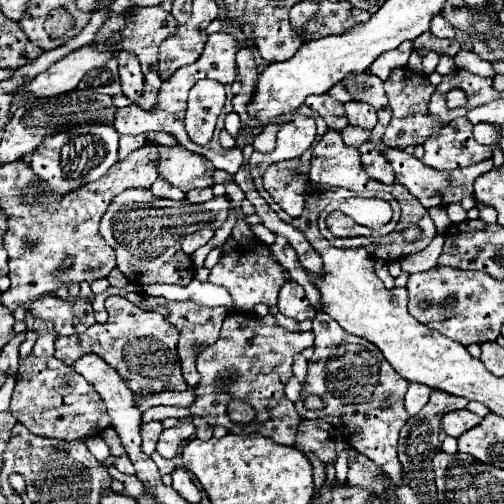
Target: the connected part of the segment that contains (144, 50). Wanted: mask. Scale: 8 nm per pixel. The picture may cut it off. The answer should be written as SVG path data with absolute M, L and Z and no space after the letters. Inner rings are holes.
M140 7L136 9L134 13L134 21L130 21L130 25L122 25L122 15L120 13L114 13L106 19L106 23L98 29L96 33L96 43L102 43L106 41L106 37L110 37L110 33L114 33L114 29L122 29L122 49L126 51L134 51L140 59L140 65L142 65L142 73L144 73L144 91L140 95L140 99L136 101L138 107L150 111L156 107L156 97L158 97L158 89L162 85L162 79L158 75L158 45L162 45L162 41L172 35L176 29L178 29L178 23L176 19L170 15L170 13L164 13L162 7Z

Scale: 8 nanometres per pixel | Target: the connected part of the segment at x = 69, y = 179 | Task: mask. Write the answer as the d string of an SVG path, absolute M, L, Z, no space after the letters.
M78 125L66 133L56 133L54 137L48 137L38 151L32 153L30 167L34 175L44 181L54 195L68 195L100 177L106 175L106 171L118 161L118 133L114 127L108 125Z

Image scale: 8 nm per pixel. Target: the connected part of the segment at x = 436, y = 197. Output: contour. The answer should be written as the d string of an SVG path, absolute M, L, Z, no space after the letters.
M382 145L382 151L386 151L388 161L394 167L396 173L396 183L402 183L426 209L430 207L446 207L450 203L460 203L464 197L474 197L474 179L482 173L488 173L494 163L492 159L484 159L480 163L468 165L464 169L452 169L452 171L438 171L438 169L430 169L428 165L424 165L420 159L416 159L414 155L408 155L406 151L400 149L390 149L386 145Z

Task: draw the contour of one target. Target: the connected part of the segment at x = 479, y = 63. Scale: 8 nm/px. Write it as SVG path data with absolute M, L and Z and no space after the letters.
M460 51L456 57L454 57L454 61L456 61L456 67L458 69L466 69L466 71L470 71L470 73L474 73L474 75L480 75L480 77L494 77L496 75L496 71L494 71L494 67L488 63L488 61L482 61L476 53L472 53L472 51Z

